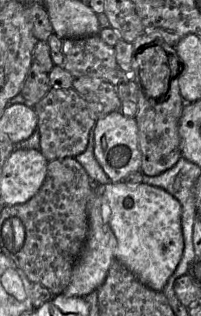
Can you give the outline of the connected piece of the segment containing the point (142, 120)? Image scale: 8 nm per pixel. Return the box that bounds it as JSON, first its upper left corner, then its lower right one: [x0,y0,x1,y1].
[129,33,185,176]

